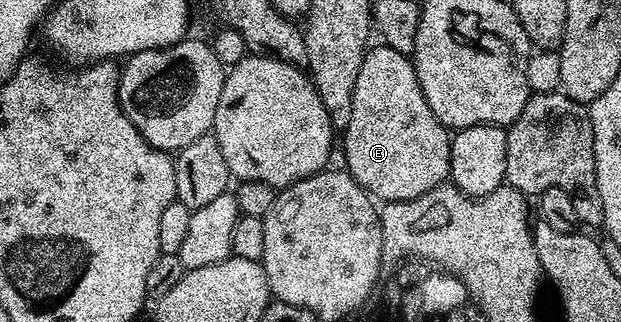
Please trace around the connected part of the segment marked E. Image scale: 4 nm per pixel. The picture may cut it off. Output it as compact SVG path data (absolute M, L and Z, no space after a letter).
M376 44L365 53L358 81L354 84L354 108L350 108L350 124L342 131L342 138L343 165L353 180L381 203L414 200L449 181L450 131L442 125L438 116L434 116L434 112L430 112L430 104L426 104L426 96L422 96L411 57L394 52L394 48Z

